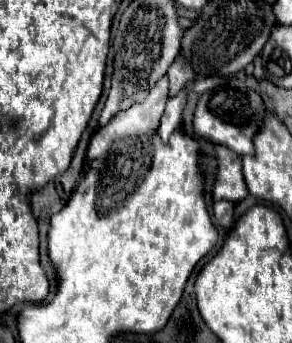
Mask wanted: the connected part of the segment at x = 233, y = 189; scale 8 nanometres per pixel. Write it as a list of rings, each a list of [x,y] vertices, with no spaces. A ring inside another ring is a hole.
[[[216,147],[218,153],[218,177],[214,185],[214,199],[242,201],[248,195],[242,177],[242,159],[228,147]]]

